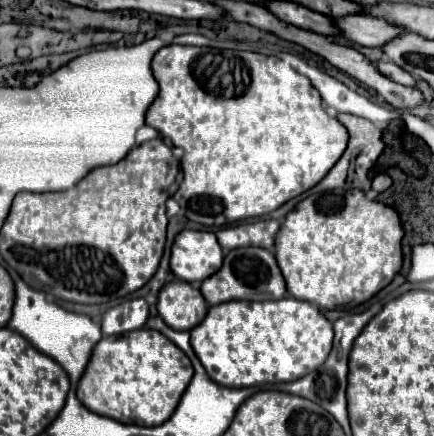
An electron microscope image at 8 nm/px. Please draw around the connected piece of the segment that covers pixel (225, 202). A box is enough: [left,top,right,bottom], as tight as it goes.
[146,45,348,225]

